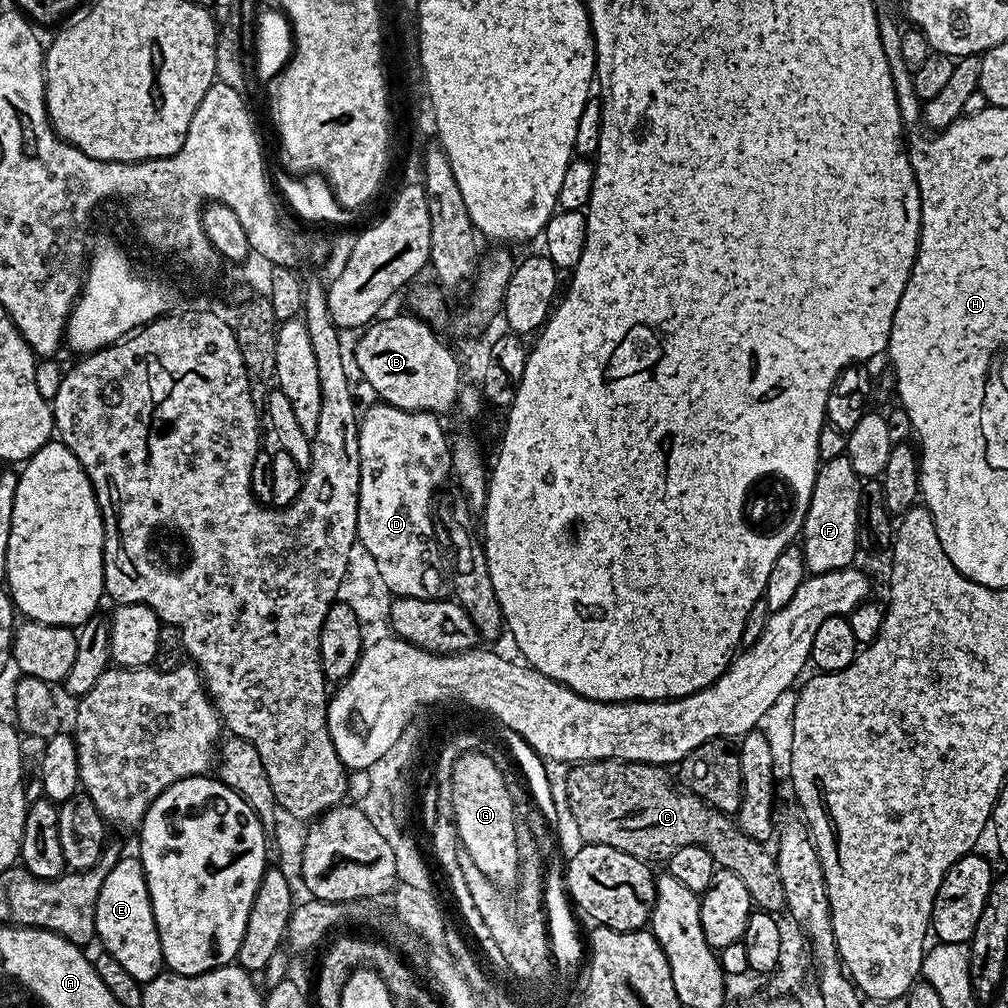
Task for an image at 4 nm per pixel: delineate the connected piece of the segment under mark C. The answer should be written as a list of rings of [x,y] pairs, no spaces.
[[[618,760],[584,761],[573,765],[568,776],[568,796],[572,814],[584,842],[612,845],[643,860],[658,854],[662,860],[666,860],[683,846],[701,845],[711,854],[719,869],[738,874],[757,909],[773,914],[781,913],[785,909],[781,874],[778,872],[775,855],[769,849],[766,850],[767,845],[763,841],[750,838],[736,827],[735,821],[729,815],[716,811],[700,796],[686,790],[674,790],[666,772],[667,769],[658,764]]]

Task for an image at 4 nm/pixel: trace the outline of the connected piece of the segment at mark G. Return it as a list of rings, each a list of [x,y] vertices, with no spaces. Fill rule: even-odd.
[[[470,751],[457,759],[453,770],[453,818],[459,836],[459,847],[474,860],[475,866],[501,890],[515,885],[520,878],[521,860],[515,838],[515,806],[507,789],[506,776],[483,751]]]

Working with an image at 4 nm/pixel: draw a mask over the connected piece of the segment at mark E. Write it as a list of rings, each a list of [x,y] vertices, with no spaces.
[[[121,855],[110,874],[106,874],[102,890],[98,890],[96,935],[99,943],[104,943],[105,950],[116,959],[117,966],[132,980],[147,982],[159,975],[165,967],[146,874],[135,855]]]

